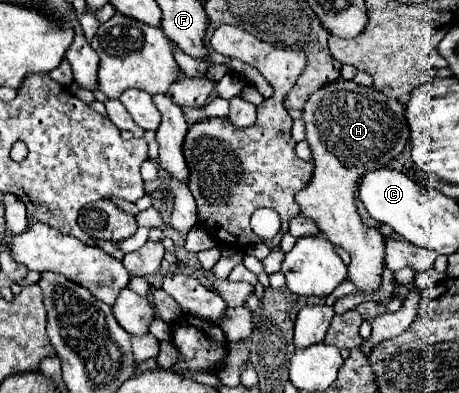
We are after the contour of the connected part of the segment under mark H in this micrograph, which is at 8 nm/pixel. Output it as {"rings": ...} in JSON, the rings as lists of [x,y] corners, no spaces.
{"rings":[[[337,78],[335,82],[329,82],[315,90],[303,108],[303,122],[307,130],[307,142],[313,154],[313,176],[309,184],[295,194],[295,202],[301,208],[301,214],[317,224],[317,228],[323,232],[323,236],[341,248],[345,248],[351,254],[349,264],[349,280],[357,284],[361,292],[377,290],[381,284],[381,272],[383,272],[383,256],[385,256],[385,238],[379,228],[371,228],[361,222],[361,216],[355,206],[355,190],[357,180],[369,172],[377,170],[381,166],[389,166],[405,148],[409,140],[409,126],[405,120],[405,104],[401,100],[389,98],[383,92],[379,92],[373,86],[361,86],[353,80]]]}

